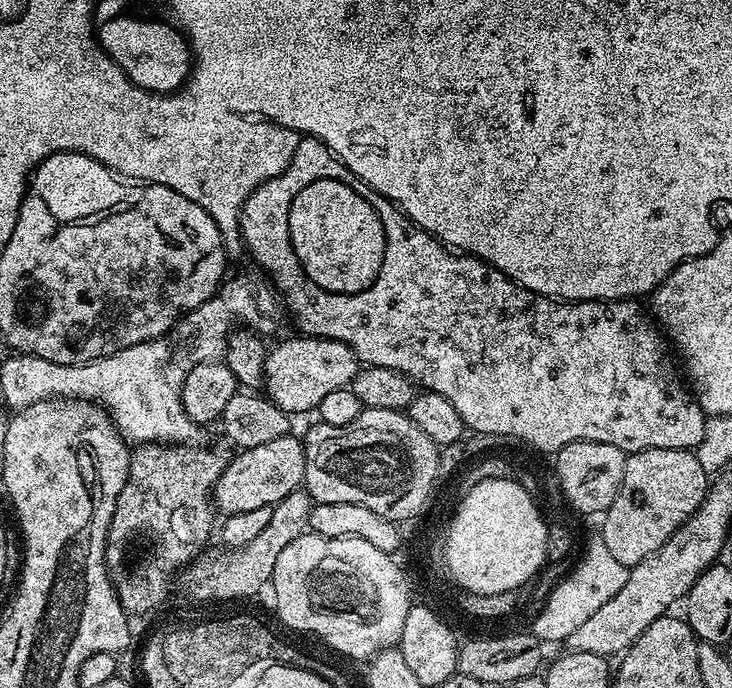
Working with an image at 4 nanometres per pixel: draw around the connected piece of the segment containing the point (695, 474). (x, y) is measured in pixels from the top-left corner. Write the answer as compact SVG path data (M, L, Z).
M647 448L641 452L627 453L618 494L602 516L602 535L606 550L610 550L610 554L614 554L614 558L618 558L618 562L622 562L627 569L642 562L650 554L657 552L696 513L696 508L708 492L709 483L710 473L702 470L695 451L686 448Z

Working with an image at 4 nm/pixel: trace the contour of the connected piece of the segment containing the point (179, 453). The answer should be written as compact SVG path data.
M149 442L131 449L126 486L122 486L122 494L118 494L114 518L110 518L108 527L104 565L108 568L108 577L112 580L112 588L116 591L120 605L129 614L152 612L167 598L172 588L172 571L191 564L209 547L208 539L211 536L213 539L214 525L217 523L217 513L210 497L229 462L229 449L187 448L184 444L164 443L168 442Z

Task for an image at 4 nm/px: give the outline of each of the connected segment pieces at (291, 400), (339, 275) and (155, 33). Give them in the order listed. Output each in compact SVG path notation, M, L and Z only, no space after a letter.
M296 334L293 340L284 340L267 349L264 358L264 382L268 399L289 414L319 409L322 398L339 388L352 384L362 365L356 355L337 340L324 340L321 336Z
M329 178L310 182L310 186L302 186L302 190L298 190L298 194L292 197L288 221L294 254L309 278L322 290L349 296L366 290L378 278L386 250L386 234L371 199L355 192L350 185L343 184L344 182L340 178Z
M149 18L145 24L142 22L132 22L132 20L118 20L110 22L102 30L102 42L112 55L116 56L117 61L122 64L122 69L128 77L139 87L148 92L174 92L183 87L188 77L191 75L191 45L183 31L170 24L158 22L155 18Z

